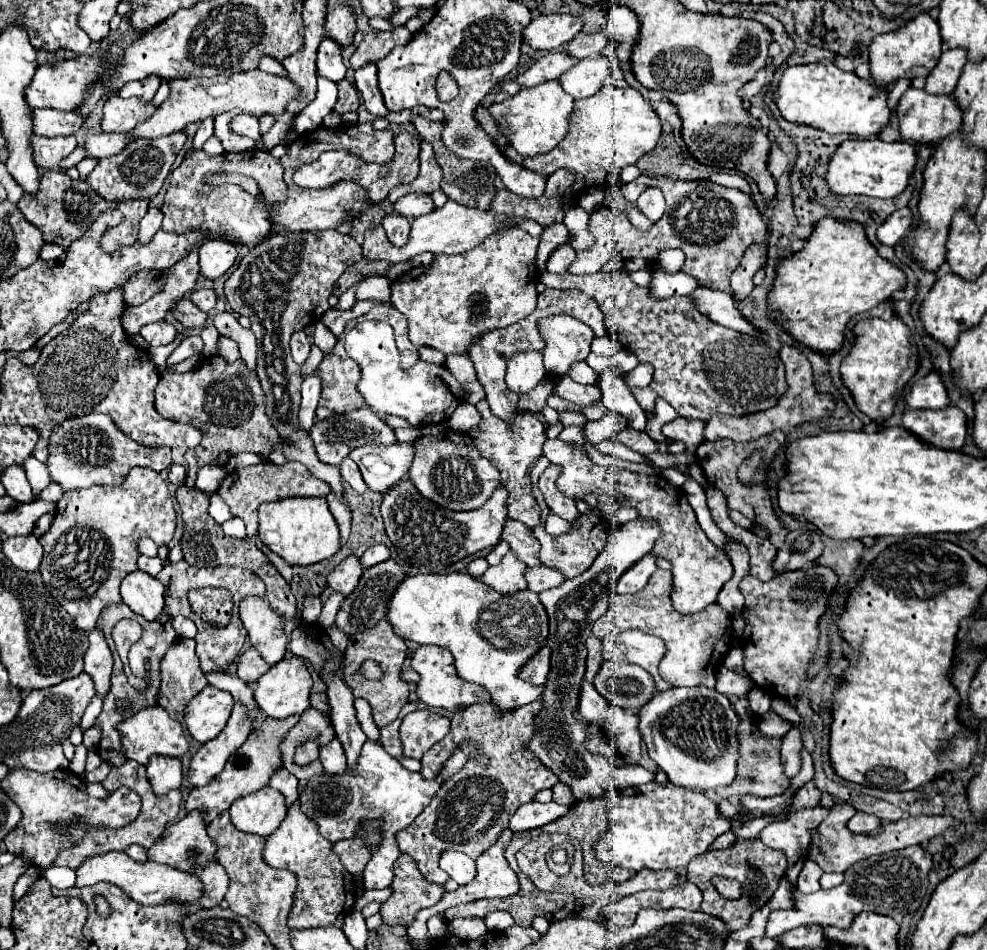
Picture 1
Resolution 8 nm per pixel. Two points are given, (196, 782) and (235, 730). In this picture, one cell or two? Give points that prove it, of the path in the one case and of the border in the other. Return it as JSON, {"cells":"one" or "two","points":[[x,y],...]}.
{"cells":"one","points":[[218,755]]}

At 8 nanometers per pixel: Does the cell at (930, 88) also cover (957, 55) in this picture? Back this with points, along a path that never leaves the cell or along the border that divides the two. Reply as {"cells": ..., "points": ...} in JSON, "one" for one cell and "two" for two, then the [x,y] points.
{"cells":"one","points":[[943,66]]}

